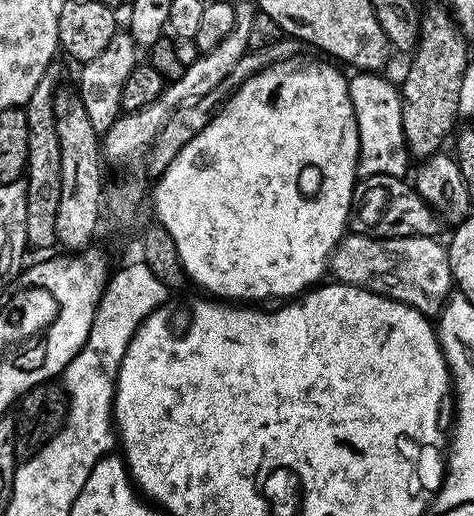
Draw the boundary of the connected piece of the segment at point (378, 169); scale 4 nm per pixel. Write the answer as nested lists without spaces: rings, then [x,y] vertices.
[[[362,71],[348,76],[349,92],[355,109],[355,121],[359,129],[359,153],[357,174],[401,175],[401,154],[406,154],[405,136],[401,133],[401,93],[396,82],[392,83],[381,73]]]

